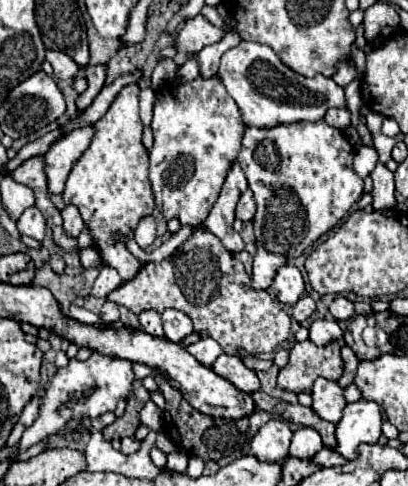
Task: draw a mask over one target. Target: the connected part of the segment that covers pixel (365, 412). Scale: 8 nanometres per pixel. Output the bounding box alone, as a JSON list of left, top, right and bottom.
[337,401,383,457]

